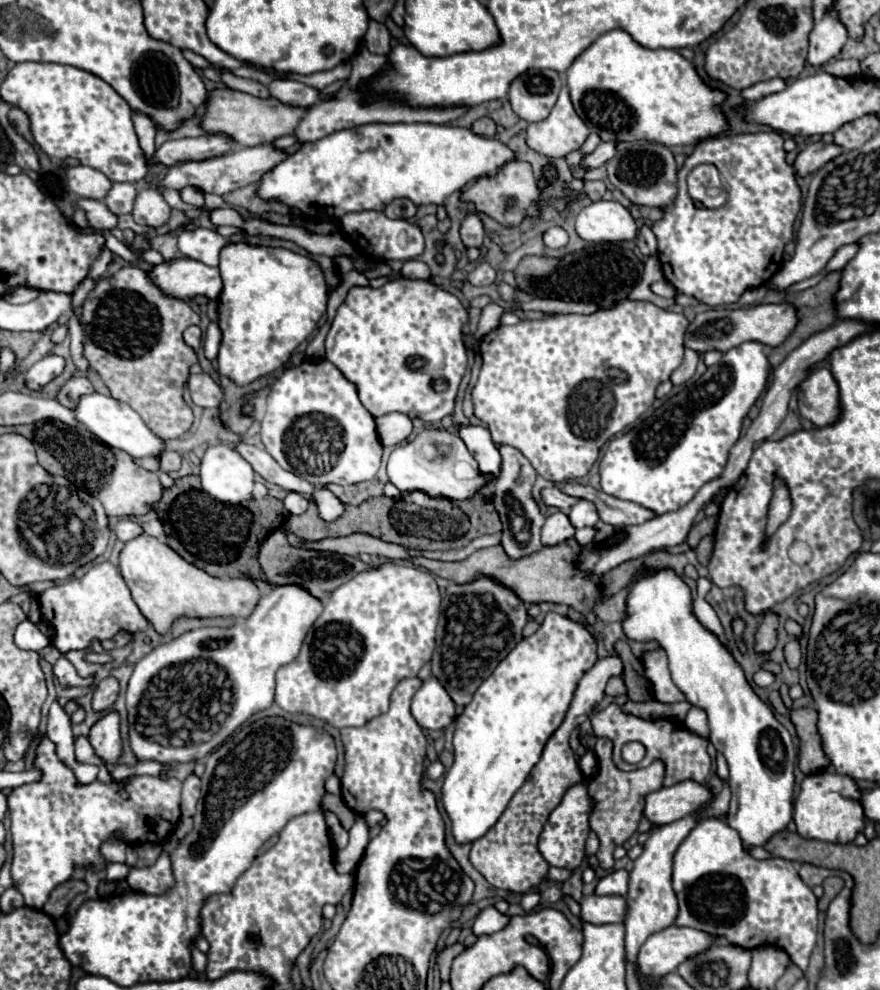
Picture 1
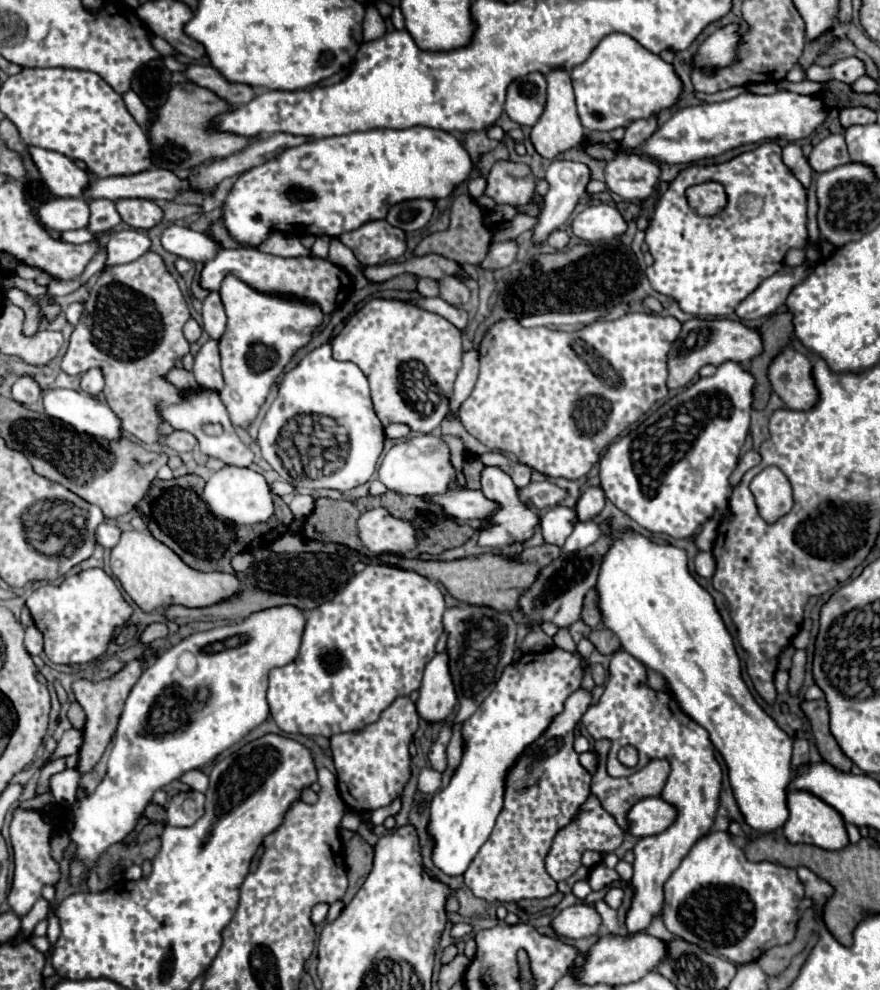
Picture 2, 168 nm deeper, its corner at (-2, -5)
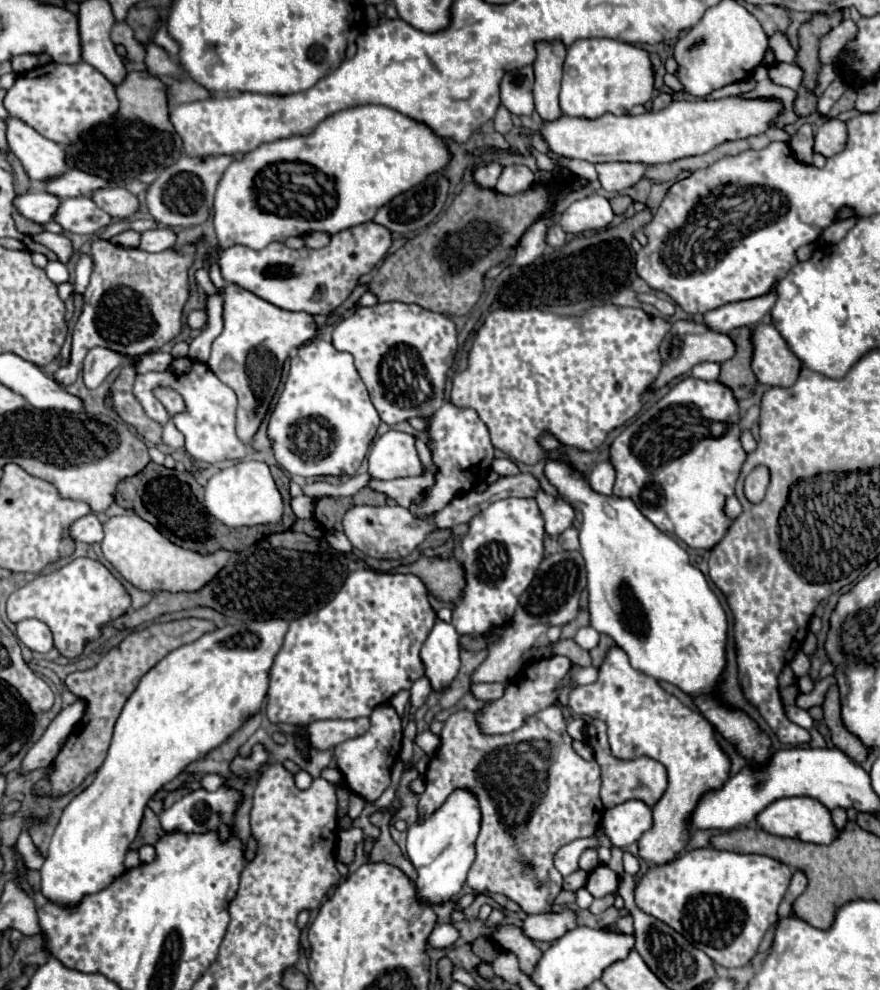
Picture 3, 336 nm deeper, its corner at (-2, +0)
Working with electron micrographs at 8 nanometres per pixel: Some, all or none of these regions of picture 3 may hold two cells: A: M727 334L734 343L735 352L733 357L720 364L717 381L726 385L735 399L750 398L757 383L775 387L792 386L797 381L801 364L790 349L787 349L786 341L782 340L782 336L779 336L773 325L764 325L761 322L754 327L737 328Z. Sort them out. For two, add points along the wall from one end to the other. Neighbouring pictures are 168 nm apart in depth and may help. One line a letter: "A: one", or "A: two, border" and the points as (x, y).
A: two, border (751, 328), (749, 331), (750, 343), (752, 345), (750, 368), (757, 382)

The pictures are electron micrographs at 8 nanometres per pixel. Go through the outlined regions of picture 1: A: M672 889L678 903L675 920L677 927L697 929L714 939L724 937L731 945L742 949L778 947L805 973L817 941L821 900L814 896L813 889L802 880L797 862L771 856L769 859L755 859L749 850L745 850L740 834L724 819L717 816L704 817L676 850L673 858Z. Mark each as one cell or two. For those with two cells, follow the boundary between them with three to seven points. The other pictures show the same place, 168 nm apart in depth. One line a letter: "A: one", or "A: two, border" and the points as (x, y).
A: one

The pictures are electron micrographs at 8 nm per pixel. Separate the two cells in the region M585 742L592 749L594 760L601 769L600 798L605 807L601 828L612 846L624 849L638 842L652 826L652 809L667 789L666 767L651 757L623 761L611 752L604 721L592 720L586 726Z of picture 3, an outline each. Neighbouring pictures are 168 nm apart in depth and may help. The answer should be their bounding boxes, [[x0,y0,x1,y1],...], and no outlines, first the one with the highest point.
[[585,720,667,809],[601,800,652,849]]

